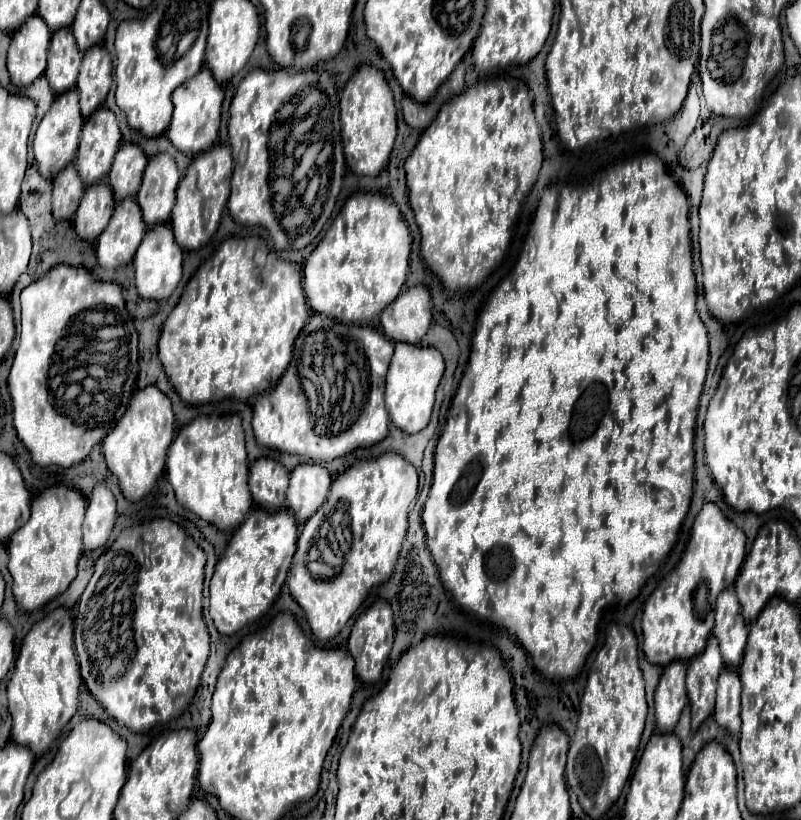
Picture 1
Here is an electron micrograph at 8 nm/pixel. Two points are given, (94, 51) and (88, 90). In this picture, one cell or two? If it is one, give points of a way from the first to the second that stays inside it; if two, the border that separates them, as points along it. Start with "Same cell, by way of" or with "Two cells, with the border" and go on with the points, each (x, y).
Same cell, by way of (83, 77)

